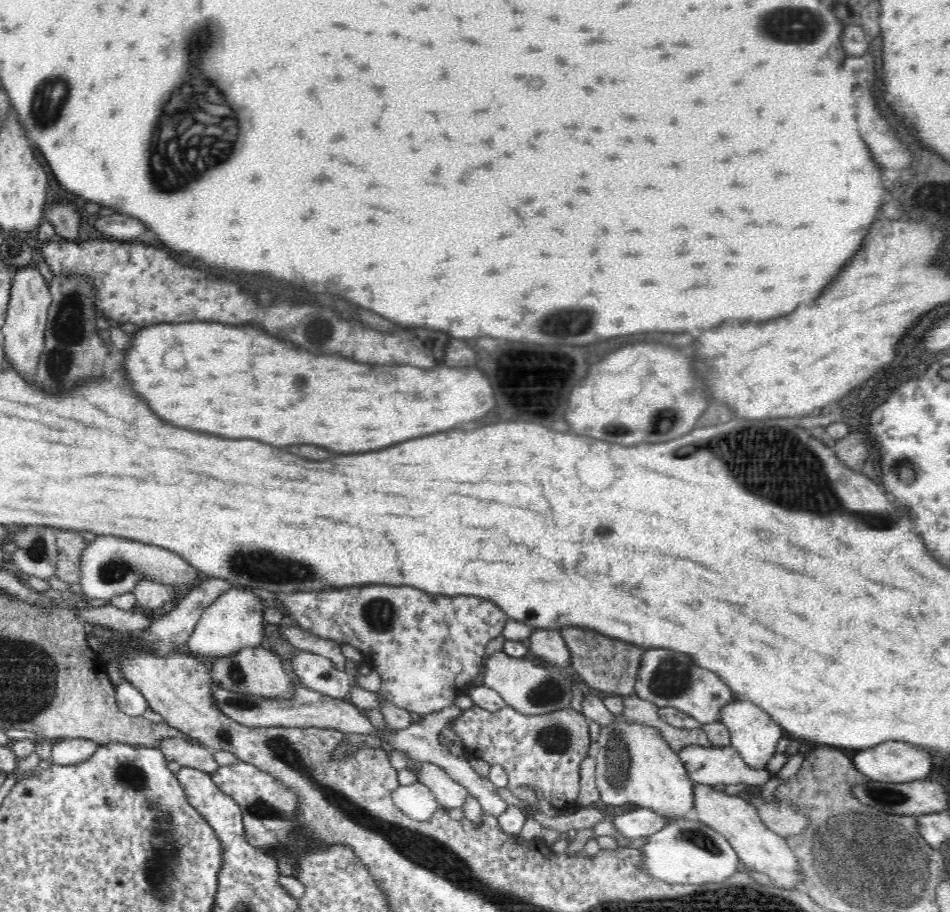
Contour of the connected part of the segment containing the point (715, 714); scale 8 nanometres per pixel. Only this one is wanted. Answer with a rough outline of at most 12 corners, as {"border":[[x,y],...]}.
{"border":[[644,651],[634,691],[703,724],[738,697],[686,654]]}

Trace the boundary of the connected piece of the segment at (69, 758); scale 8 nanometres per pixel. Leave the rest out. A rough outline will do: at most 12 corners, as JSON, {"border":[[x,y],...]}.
{"border":[[83,739],[52,742],[54,765],[81,764],[100,744]]}

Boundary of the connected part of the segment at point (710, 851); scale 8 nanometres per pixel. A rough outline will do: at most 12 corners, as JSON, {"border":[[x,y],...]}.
{"border":[[676,819],[647,838],[640,870],[701,885],[738,870],[727,839]]}

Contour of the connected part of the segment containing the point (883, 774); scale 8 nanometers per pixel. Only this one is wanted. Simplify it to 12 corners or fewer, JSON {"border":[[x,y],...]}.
{"border":[[888,742],[854,756],[878,782],[915,782],[932,772],[932,752]]}

